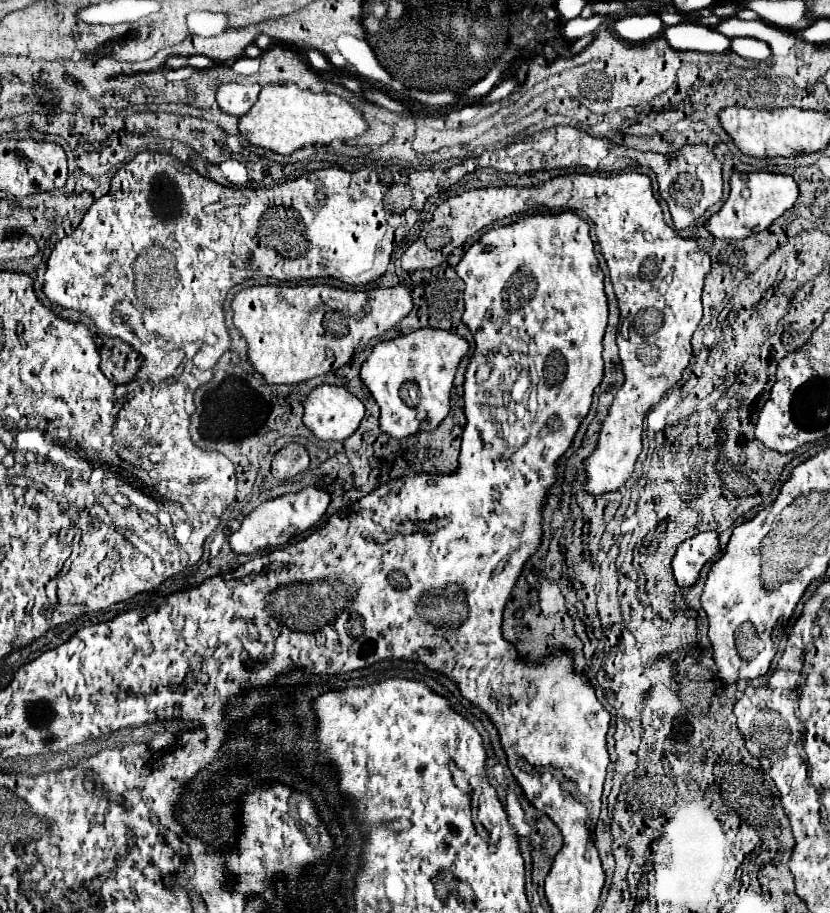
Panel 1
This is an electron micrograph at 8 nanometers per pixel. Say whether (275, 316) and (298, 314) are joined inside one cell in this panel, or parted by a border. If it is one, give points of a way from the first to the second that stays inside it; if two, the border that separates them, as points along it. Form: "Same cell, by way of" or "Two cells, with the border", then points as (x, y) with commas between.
Same cell, by way of (289, 312)

